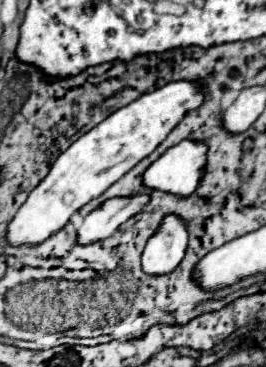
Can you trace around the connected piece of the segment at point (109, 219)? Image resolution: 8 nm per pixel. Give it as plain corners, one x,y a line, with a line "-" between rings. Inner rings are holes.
147,196
133,198
111,198
93,210
77,230
77,244
87,246
109,238
127,218
135,216
149,202

